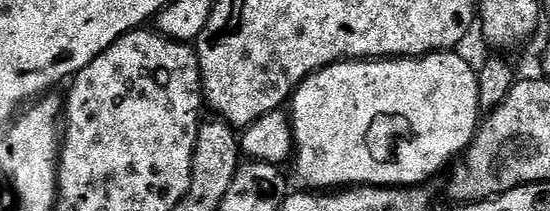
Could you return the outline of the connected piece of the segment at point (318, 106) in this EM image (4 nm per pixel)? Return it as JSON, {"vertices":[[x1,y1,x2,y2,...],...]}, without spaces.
{"vertices":[[450,50,447,52,429,52,426,56,406,56,404,58,382,58,379,60,343,60,338,63,327,66,322,72,311,74,303,83,296,88,291,97,291,103,287,108,289,122,293,126,293,153,291,155,291,165,293,164,293,172,297,175,297,180,302,189,305,190,344,190,354,186,372,186,375,188,388,188,390,186,421,186,426,182,428,176,433,176,440,170,444,164,449,164,455,158,460,157,472,142,474,136,477,135,479,127,479,117,482,115,481,107,479,106,479,82,477,81,477,68,474,65,469,65,463,57,460,56,460,51]]}

